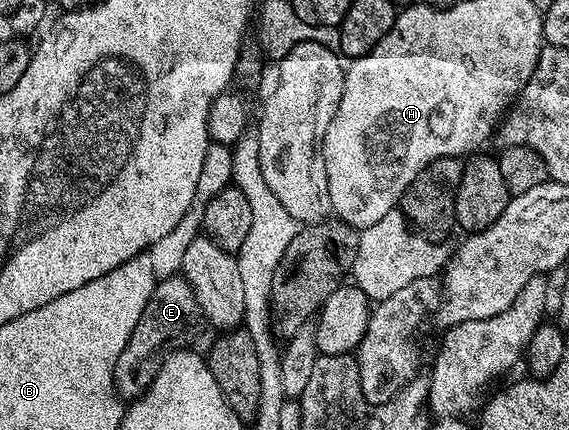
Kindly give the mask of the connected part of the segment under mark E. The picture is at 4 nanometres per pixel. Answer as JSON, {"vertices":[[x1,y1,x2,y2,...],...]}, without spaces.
{"vertices":[[182,274,158,280,149,297,149,305,145,305,141,313,141,321,137,321,133,333,129,333,125,349,121,349,121,357,117,357,117,365,113,369,115,392,127,401,138,399,147,390,153,377,157,377,161,365,171,352,190,344,187,342,198,329,199,323,201,324,201,316,195,290,187,284]]}

